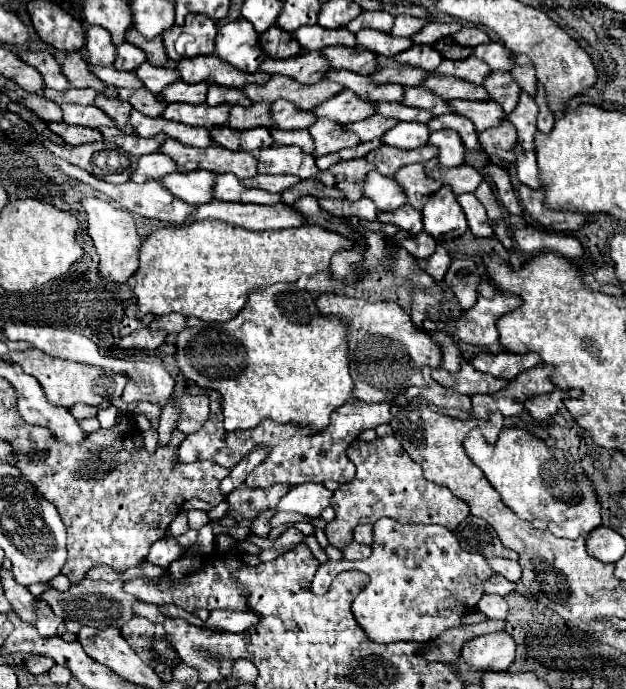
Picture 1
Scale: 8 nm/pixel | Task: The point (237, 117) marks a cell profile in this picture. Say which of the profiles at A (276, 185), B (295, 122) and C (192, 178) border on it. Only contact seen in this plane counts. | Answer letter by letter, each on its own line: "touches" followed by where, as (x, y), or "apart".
A: apart
B: touches (270, 115)
C: apart

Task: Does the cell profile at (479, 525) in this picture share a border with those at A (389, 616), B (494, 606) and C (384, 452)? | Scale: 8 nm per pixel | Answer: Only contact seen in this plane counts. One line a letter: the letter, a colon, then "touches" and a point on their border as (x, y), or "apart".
A: touches (466, 549)
B: apart
C: touches (460, 522)

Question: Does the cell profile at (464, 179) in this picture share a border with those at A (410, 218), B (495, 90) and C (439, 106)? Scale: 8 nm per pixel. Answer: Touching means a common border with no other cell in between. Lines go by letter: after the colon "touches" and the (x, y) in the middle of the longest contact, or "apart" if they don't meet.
A: apart
B: apart
C: apart

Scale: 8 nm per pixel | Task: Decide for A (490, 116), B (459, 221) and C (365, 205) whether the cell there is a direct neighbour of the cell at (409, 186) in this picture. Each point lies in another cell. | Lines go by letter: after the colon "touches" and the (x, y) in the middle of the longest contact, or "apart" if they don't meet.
A: apart
B: touches (430, 196)
C: apart

